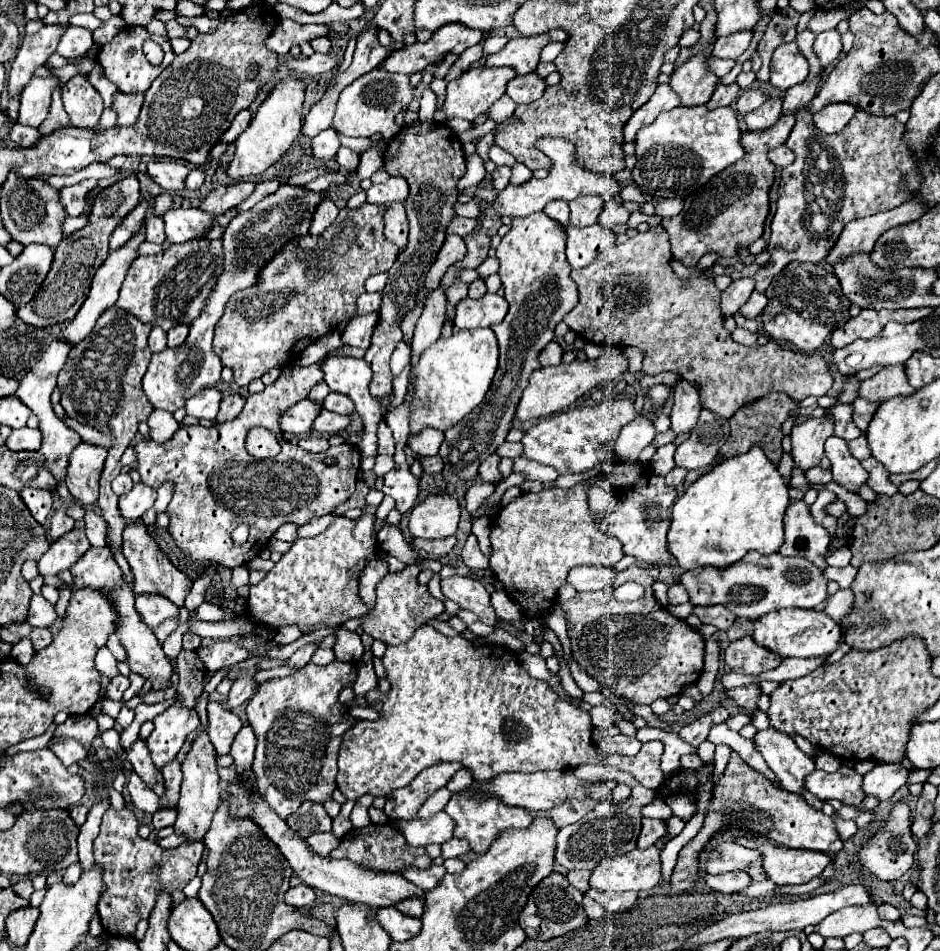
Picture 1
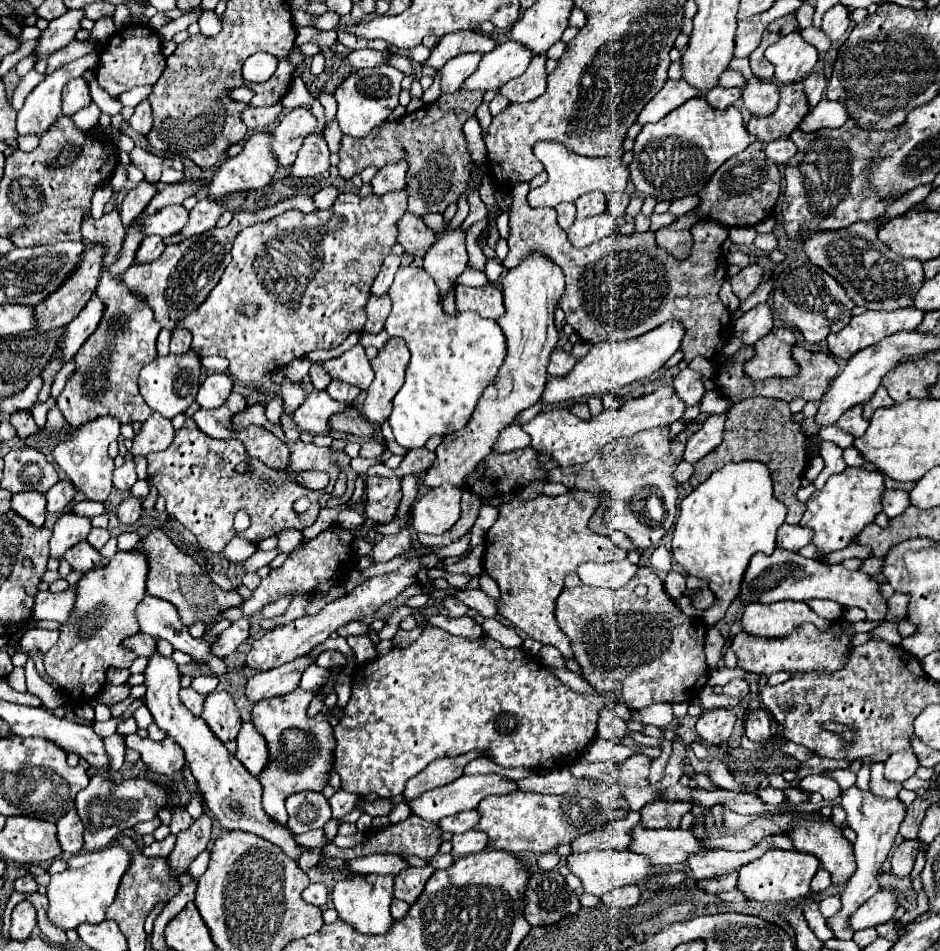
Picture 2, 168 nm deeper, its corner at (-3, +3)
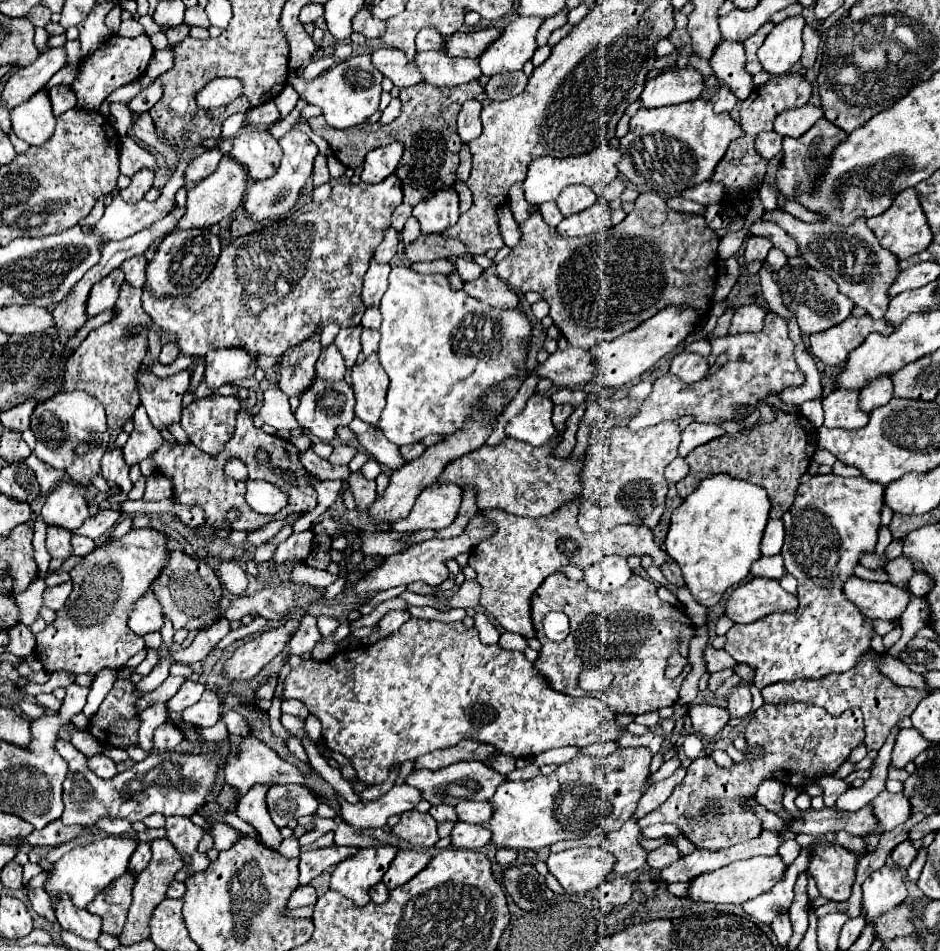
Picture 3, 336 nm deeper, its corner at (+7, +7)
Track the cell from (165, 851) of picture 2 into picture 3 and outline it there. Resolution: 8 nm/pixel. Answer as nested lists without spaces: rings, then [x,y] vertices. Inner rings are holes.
[[[138,841],[138,847],[136,847],[136,851],[132,853],[132,857],[130,857],[130,867],[128,867],[128,869],[130,869],[130,871],[136,871],[136,873],[144,871],[146,865],[150,863],[150,857],[152,857],[150,841],[146,841],[146,843]]]

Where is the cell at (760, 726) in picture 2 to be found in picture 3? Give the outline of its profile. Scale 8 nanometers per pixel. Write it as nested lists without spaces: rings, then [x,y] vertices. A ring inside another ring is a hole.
[[[738,685],[728,695],[728,711],[732,719],[748,719],[752,713],[752,695],[746,685]]]

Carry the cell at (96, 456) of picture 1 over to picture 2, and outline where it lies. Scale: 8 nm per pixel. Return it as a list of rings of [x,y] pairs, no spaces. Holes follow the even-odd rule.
[[[102,415],[84,425],[72,427],[66,423],[66,435],[52,445],[52,457],[56,465],[70,477],[74,487],[86,495],[90,501],[106,501],[112,489],[114,461],[108,455],[108,445],[120,435],[120,423],[112,415]]]

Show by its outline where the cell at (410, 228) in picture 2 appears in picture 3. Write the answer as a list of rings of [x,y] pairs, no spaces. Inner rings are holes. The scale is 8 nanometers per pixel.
[[[422,233],[414,243],[404,245],[402,249],[402,255],[410,263],[448,259],[452,255],[462,255],[462,253],[468,253],[468,249],[464,249],[464,243],[438,233]]]

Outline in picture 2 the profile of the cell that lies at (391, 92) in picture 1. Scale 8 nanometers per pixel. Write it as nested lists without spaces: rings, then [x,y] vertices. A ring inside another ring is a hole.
[[[380,65],[374,69],[358,69],[352,71],[336,89],[334,99],[338,101],[336,119],[344,135],[350,137],[366,137],[376,125],[384,123],[388,115],[398,107],[400,81],[404,79],[402,71],[390,65]]]

